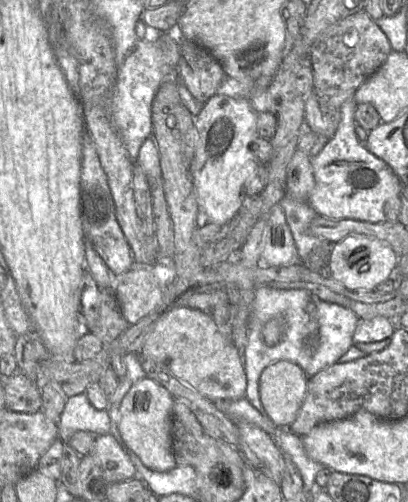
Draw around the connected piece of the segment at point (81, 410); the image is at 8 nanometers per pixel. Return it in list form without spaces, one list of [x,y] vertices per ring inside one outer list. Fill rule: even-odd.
[[[85,393],[66,399],[58,422],[58,438],[65,444],[78,431],[86,431],[95,436],[110,432],[108,412],[94,408]]]

